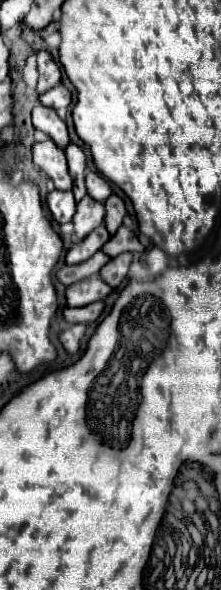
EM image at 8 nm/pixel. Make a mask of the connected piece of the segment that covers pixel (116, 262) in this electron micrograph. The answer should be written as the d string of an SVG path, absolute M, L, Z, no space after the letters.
M122 253L122 255L110 259L110 263L100 269L102 281L106 281L110 287L118 287L126 279L130 263L132 263L132 255L130 253Z

